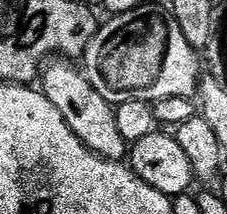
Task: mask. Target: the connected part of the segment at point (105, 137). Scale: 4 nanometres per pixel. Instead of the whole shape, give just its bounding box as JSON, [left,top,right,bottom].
[39,59,131,162]

